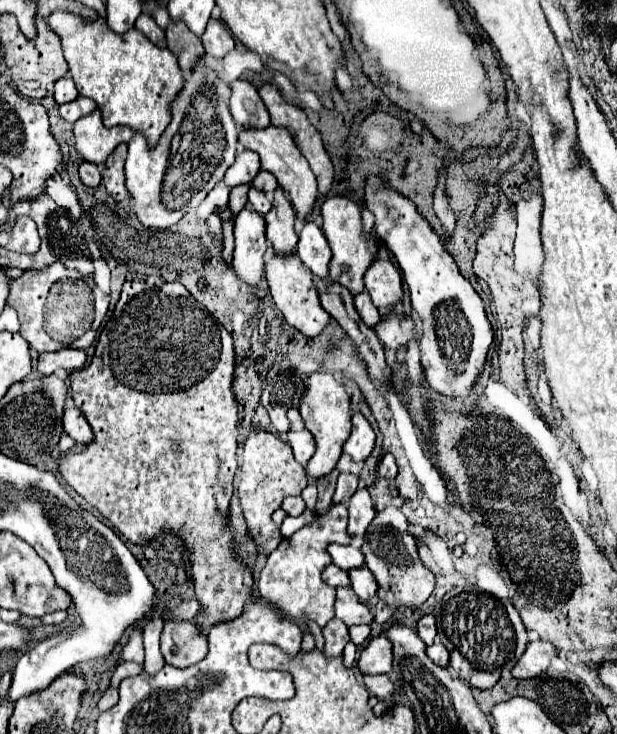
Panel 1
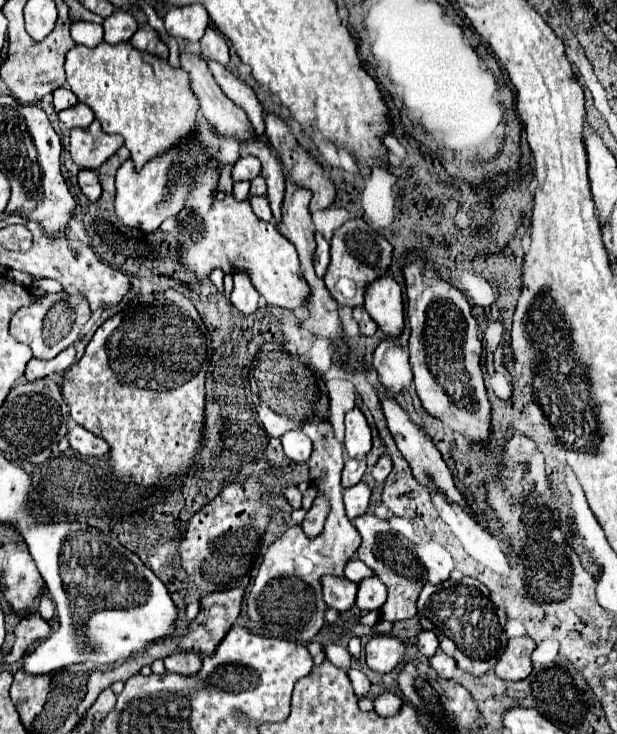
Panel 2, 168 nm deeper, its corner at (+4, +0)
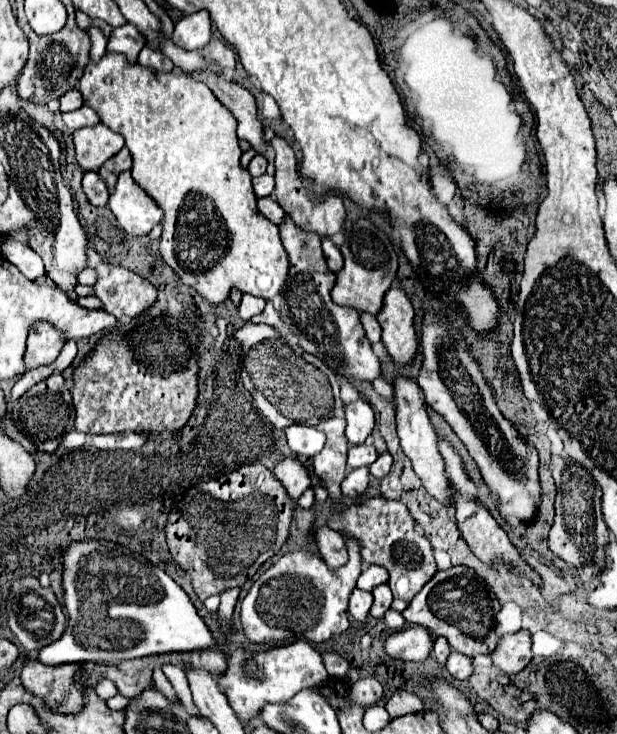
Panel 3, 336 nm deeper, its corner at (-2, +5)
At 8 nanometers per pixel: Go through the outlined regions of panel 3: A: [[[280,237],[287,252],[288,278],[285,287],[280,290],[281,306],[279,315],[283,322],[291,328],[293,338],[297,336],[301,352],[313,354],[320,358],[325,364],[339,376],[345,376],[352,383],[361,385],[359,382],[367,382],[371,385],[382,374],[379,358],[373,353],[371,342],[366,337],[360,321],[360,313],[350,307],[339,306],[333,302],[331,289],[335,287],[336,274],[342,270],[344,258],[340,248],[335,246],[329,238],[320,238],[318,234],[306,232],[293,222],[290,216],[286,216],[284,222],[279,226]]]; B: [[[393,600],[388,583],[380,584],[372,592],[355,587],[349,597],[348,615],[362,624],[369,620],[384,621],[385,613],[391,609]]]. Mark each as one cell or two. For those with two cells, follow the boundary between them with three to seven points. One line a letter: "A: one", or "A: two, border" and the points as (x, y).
A: two, border (322, 239), (321, 250), (325, 263), (327, 268), (335, 275)
B: two, border (372, 592), (372, 603), (369, 608), (371, 619)

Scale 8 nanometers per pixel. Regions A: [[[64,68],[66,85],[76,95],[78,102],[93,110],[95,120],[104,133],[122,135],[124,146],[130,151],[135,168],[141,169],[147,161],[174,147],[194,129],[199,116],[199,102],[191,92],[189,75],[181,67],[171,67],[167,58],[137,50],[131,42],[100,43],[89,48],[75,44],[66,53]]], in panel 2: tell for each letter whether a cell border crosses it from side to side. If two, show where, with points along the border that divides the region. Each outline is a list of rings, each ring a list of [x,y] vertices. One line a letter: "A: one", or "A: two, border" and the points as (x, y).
A: one

